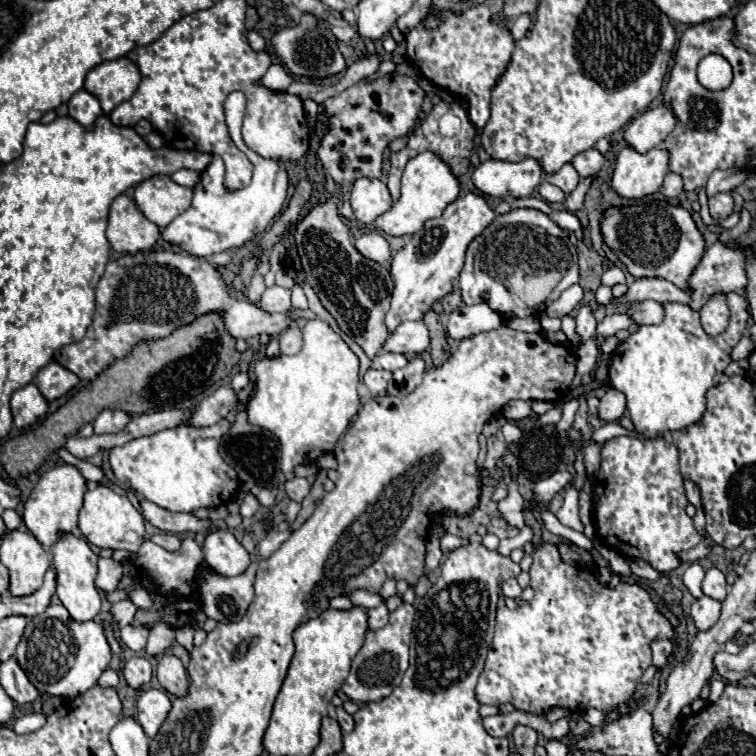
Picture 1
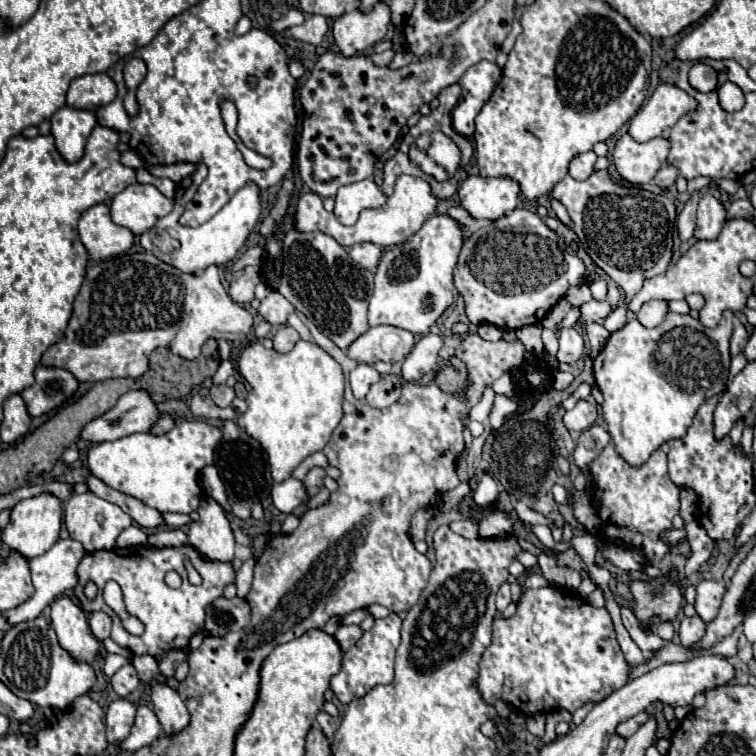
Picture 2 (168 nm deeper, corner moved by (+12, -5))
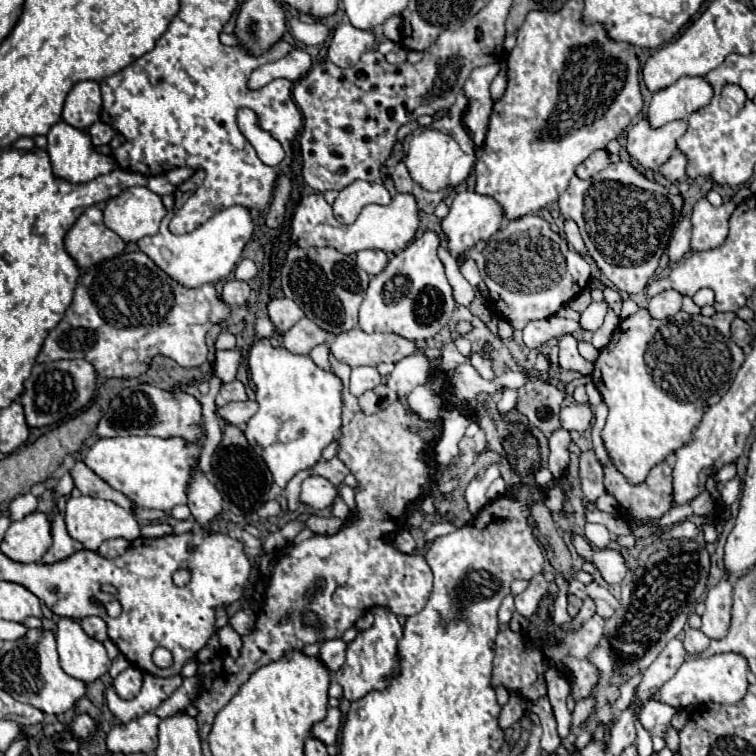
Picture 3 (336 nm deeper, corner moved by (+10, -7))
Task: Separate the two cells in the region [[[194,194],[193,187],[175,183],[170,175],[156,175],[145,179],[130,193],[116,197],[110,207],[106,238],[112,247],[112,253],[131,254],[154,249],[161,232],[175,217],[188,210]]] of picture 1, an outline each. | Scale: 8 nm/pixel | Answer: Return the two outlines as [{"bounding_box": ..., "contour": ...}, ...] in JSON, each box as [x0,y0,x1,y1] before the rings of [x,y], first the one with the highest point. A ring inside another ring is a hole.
[{"bounding_box":[131,175,193,231],"contour":[[[170,175],[145,179],[131,191],[138,209],[162,231],[175,217],[188,210],[193,194],[193,187],[175,183]]]},{"bounding_box":[106,193,161,254],"contour":[[[130,193],[116,197],[110,207],[106,238],[112,253],[131,254],[154,249],[161,237],[160,227],[138,209]]]}]

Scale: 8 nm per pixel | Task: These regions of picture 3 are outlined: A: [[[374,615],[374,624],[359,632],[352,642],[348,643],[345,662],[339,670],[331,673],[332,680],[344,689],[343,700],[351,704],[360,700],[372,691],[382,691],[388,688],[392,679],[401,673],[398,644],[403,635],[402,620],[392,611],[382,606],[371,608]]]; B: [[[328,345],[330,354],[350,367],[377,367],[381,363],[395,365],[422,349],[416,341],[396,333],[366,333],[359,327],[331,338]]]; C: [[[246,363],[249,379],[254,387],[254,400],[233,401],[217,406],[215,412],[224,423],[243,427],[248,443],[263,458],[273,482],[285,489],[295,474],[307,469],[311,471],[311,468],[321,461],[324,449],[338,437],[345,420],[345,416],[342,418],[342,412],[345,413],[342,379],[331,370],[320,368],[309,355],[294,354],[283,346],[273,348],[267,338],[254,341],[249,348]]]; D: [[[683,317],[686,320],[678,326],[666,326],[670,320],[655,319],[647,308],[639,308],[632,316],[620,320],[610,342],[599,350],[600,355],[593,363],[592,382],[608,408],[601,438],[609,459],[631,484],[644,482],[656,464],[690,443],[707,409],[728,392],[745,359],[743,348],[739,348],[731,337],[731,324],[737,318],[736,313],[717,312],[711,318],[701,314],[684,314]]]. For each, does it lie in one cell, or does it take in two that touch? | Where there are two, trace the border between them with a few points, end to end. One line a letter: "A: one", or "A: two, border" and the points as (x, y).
A: one
B: one
C: two, border (254, 400), (257, 404), (257, 409), (243, 426)
D: one

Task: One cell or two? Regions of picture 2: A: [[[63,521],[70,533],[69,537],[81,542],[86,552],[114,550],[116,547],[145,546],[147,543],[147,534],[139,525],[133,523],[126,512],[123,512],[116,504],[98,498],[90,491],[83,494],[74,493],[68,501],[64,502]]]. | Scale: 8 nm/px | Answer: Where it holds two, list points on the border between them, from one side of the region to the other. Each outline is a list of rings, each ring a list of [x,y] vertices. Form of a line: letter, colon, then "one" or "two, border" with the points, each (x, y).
A: two, border (133, 524), (127, 527), (115, 539), (116, 546)

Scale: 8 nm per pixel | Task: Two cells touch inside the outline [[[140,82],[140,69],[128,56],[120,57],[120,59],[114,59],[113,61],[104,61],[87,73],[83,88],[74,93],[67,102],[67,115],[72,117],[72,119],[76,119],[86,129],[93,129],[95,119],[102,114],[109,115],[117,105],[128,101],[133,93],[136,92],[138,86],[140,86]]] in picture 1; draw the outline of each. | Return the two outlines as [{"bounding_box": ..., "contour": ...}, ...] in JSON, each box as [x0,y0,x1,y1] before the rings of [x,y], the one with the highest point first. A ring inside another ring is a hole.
[{"bounding_box":[83,56,140,115],"contour":[[[124,56],[93,67],[85,77],[83,88],[98,97],[103,114],[109,115],[117,105],[132,97],[140,82],[140,69]]]},{"bounding_box":[67,88,103,129],"contour":[[[84,88],[72,95],[67,106],[67,115],[76,119],[86,129],[93,129],[95,119],[103,114],[98,97],[88,93]]]}]

